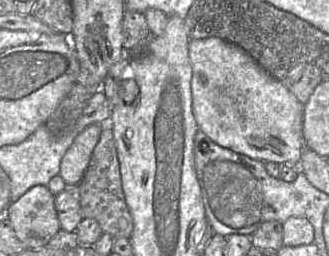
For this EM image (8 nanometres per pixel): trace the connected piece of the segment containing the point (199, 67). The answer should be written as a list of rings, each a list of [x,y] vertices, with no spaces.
[[[217,37],[189,40],[192,64],[192,111],[199,129],[214,143],[262,162],[296,167],[304,150],[304,105],[286,86],[262,68],[241,47]]]

